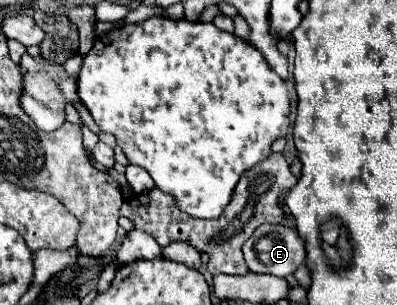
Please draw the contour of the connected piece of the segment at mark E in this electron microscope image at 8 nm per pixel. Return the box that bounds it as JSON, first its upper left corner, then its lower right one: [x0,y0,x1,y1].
[242,225,306,277]

